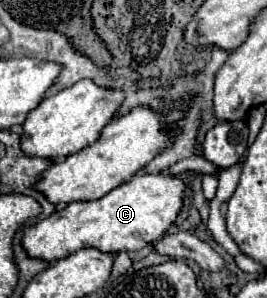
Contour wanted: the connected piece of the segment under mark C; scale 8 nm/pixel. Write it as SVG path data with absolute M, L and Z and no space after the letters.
M136 173L132 181L126 181L96 201L76 201L58 207L50 217L30 225L22 231L22 247L32 259L54 263L78 249L94 247L102 253L140 251L164 235L164 231L176 221L182 209L184 183L178 177Z

